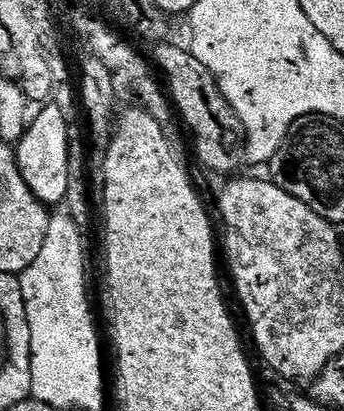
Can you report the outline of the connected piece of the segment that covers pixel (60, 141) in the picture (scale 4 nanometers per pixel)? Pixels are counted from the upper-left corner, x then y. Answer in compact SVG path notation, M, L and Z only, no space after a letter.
M45 104L41 110L32 115L29 128L20 142L16 143L17 167L27 180L27 188L35 192L39 201L46 207L64 203L68 190L68 148L71 123L63 118L63 114L54 104Z

